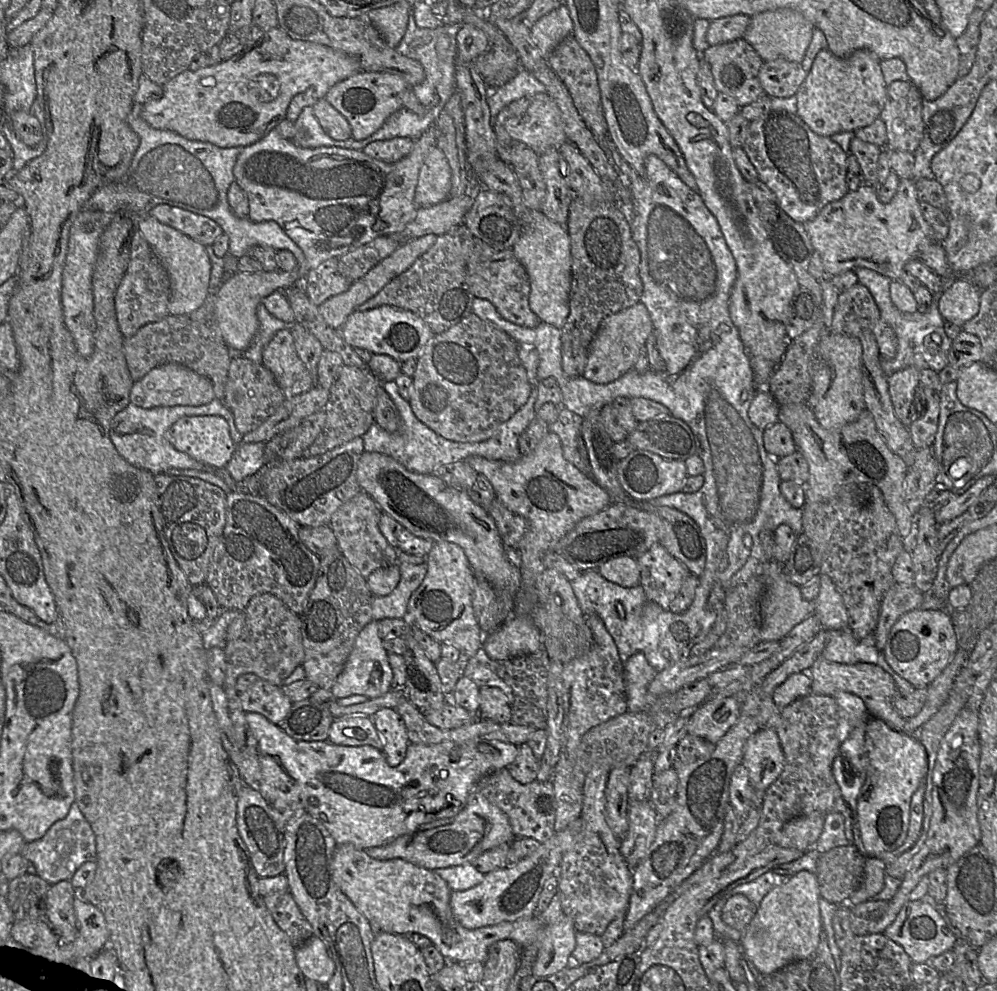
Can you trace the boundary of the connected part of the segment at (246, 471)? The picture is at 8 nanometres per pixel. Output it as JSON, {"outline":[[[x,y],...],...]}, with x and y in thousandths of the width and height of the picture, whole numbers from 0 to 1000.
{"outline":[[[243,447],[239,449],[225,472],[240,487],[245,482],[256,478],[266,467],[266,447]]]}

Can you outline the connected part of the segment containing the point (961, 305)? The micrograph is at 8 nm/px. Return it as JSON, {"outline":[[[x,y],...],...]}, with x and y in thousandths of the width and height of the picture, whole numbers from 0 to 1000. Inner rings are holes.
{"outline":[[[970,281],[955,283],[941,299],[941,311],[949,325],[965,329],[983,312],[984,293]]]}

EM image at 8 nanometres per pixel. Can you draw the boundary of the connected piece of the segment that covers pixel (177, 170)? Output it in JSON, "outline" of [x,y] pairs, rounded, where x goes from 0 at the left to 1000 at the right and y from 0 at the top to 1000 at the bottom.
{"outline":[[[136,106],[128,120],[140,140],[128,170],[118,179],[107,179],[108,184],[97,191],[83,211],[69,219],[72,228],[62,275],[61,305],[65,329],[74,342],[78,356],[83,360],[93,356],[95,346],[92,277],[99,242],[117,216],[138,221],[148,217],[158,206],[180,209],[216,223],[230,240],[230,257],[241,260],[247,258],[252,249],[267,247],[277,253],[292,254],[298,263],[299,279],[307,274],[303,252],[277,224],[254,224],[248,219],[239,220],[231,211],[228,195],[235,184],[235,166],[245,148],[219,148],[209,143],[189,141],[173,132],[153,130],[140,118],[139,108]]]}

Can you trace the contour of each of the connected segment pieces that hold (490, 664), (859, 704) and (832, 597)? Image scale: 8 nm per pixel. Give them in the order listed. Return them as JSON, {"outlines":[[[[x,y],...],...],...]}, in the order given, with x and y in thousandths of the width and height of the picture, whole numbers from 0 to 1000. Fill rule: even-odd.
{"outlines":[[[[482,654],[469,665],[464,681],[474,686],[480,693],[492,692],[506,697],[514,709],[514,695],[499,682],[499,668],[491,664]]],[[[846,698],[838,699],[836,702],[837,706],[839,707],[841,714],[842,714],[842,732],[841,732],[841,744],[845,749],[844,753],[847,751],[848,746],[853,743],[855,737],[864,737],[867,739],[868,742],[868,734],[871,730],[872,726],[875,724],[872,719],[870,713],[866,709],[866,707],[856,701],[849,700]]],[[[822,578],[821,582],[821,598],[816,605],[816,620],[826,635],[851,634],[852,622],[843,598],[831,581]]]]}

